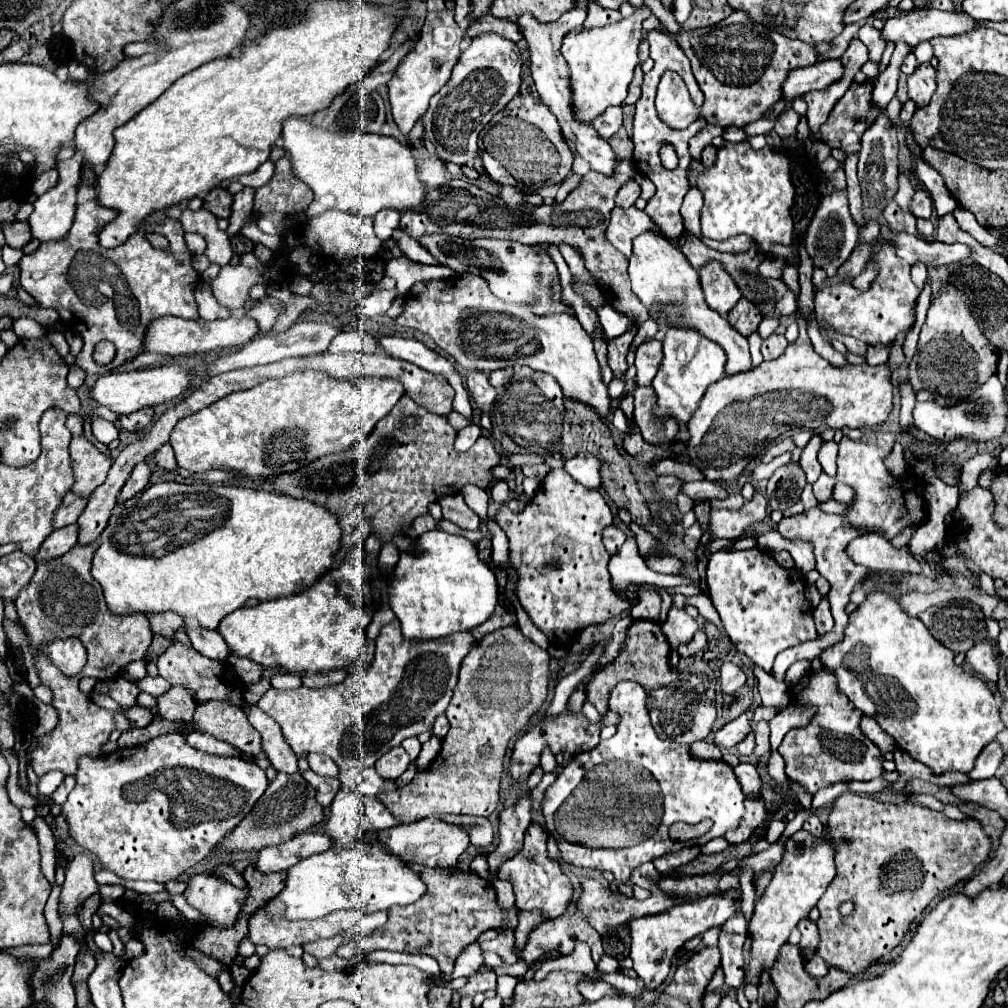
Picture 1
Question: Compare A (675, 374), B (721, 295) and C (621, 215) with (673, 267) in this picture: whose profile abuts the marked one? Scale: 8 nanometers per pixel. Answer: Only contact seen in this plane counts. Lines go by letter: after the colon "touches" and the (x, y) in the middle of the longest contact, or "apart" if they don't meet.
A: touches (706, 337)
B: touches (704, 297)
C: touches (639, 235)

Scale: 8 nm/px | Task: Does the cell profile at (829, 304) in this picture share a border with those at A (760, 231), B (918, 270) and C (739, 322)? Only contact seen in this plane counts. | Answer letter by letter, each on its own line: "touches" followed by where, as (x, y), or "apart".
A: apart
B: touches (913, 281)
C: apart

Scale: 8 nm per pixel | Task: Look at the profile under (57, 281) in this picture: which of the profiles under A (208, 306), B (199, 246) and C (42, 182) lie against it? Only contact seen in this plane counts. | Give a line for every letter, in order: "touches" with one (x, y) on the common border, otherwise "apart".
A: touches (196, 300)
B: touches (186, 245)
C: apart

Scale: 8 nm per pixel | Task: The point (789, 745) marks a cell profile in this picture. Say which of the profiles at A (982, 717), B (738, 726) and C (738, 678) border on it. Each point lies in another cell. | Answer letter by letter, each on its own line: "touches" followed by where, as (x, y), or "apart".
A: touches (845, 695)
B: apart
C: apart

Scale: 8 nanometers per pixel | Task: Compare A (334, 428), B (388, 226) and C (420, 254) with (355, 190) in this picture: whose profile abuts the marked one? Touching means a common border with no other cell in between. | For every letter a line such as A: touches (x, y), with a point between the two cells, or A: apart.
A: apart
B: touches (388, 208)
C: apart

